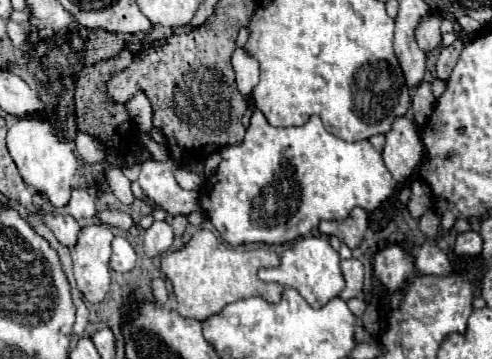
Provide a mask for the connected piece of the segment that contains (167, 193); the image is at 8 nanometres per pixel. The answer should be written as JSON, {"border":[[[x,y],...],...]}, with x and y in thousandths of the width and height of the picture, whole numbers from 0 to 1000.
{"border":[[[350,440],[333,451],[301,446],[289,457],[289,479],[280,496],[289,529],[317,563],[321,579],[333,579],[346,602],[390,596],[407,585],[402,540],[378,535],[362,518],[354,496],[362,468],[366,462]]]}

